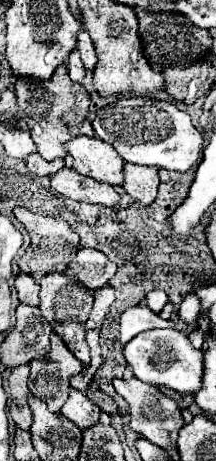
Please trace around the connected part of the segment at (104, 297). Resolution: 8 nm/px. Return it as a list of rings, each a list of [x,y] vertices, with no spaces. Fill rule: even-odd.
[[[107,285],[107,287],[101,287],[99,291],[95,291],[93,297],[95,297],[95,305],[89,315],[89,321],[85,323],[87,329],[99,329],[103,325],[103,319],[109,313],[111,303],[115,301],[115,291],[111,285]]]

